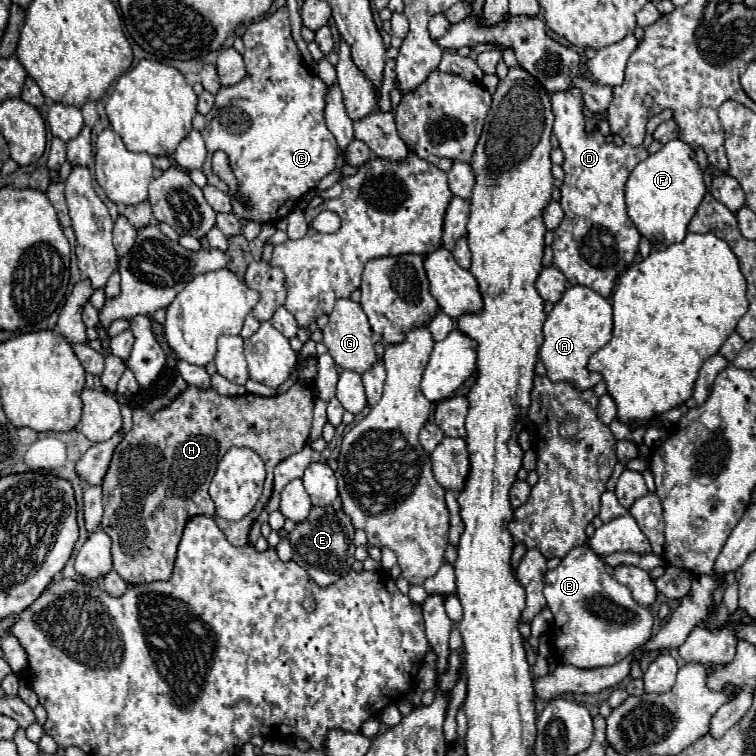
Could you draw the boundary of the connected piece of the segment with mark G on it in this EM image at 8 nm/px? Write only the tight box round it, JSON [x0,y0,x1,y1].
[324,300,378,374]

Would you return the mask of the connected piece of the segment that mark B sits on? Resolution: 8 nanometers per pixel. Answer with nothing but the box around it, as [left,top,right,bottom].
[544,544,654,668]

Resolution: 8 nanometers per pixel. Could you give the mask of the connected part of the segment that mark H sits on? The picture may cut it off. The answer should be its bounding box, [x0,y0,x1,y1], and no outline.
[102,358,316,586]

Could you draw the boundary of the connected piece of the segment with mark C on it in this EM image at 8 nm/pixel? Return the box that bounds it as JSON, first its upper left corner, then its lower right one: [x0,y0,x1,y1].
[202,8,338,224]

